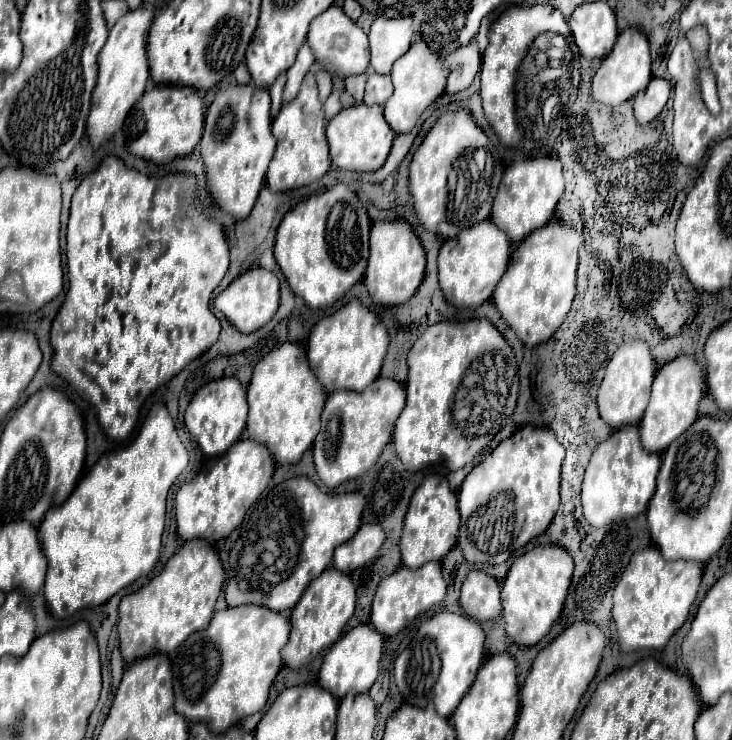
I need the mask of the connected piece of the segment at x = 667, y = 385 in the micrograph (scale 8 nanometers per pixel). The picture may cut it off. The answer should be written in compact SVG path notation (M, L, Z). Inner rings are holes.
M681 355L671 363L663 365L653 381L651 401L639 423L640 439L645 451L663 453L689 425L697 419L697 407L705 393L705 375L701 365L689 355Z

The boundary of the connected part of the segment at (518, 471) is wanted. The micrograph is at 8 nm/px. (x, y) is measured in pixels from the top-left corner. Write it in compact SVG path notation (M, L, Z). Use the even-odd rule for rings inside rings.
M523 427L473 467L459 491L459 547L469 563L505 563L511 551L541 535L559 507L563 445L549 429Z

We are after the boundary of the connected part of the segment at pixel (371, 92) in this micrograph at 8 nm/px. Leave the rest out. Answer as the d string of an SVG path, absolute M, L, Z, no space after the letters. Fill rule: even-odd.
M371 73L367 77L367 87L365 87L365 105L383 105L393 93L391 77L389 75L379 75Z

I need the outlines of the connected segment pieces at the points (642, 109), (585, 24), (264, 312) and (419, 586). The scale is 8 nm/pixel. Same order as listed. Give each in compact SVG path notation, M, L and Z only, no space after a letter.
M653 77L649 87L645 91L639 91L633 97L633 109L635 109L635 119L639 125L647 125L651 123L665 107L667 99L669 99L669 91L671 85L665 79L657 79Z
M605 1L579 5L569 19L569 27L581 55L587 59L607 57L619 35L615 13Z
M253 267L237 277L225 291L215 297L215 307L241 331L253 333L267 325L279 307L279 279L263 267Z
M431 561L429 565L421 565L421 569L399 567L393 575L385 577L375 593L373 609L371 609L371 625L381 635L397 635L403 627L407 627L419 613L425 613L429 607L439 603L447 593L447 583L441 575L441 565Z

